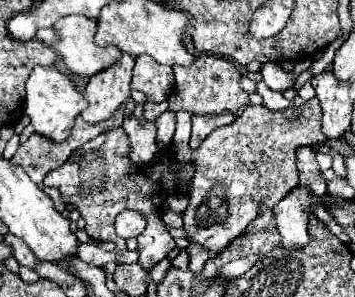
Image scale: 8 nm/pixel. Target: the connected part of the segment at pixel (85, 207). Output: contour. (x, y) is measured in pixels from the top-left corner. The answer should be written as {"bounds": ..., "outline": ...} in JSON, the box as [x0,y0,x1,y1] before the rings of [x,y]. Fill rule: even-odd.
{"bounds":[44,128,192,270],"outline":[[[114,128],[110,132],[98,134],[98,138],[88,140],[82,148],[74,150],[70,154],[70,158],[60,168],[50,170],[44,176],[44,186],[58,188],[62,194],[62,200],[74,204],[80,210],[82,218],[86,220],[86,228],[84,228],[86,234],[92,240],[114,242],[116,252],[126,250],[126,240],[122,240],[114,232],[116,214],[122,212],[124,208],[134,208],[134,210],[142,212],[148,224],[146,224],[146,230],[138,236],[138,252],[140,252],[138,264],[144,270],[150,270],[160,260],[164,260],[168,256],[168,252],[176,246],[166,224],[162,222],[160,212],[162,212],[164,200],[170,194],[178,194],[178,192],[188,194],[192,188],[192,182],[190,180],[182,182],[182,178],[180,178],[184,162],[172,160],[166,154],[162,154],[148,168],[138,168],[136,172],[128,172],[128,168],[132,164],[128,152],[130,152],[130,140],[128,140],[124,128]],[[94,156],[100,156],[100,158],[94,158]]]}

